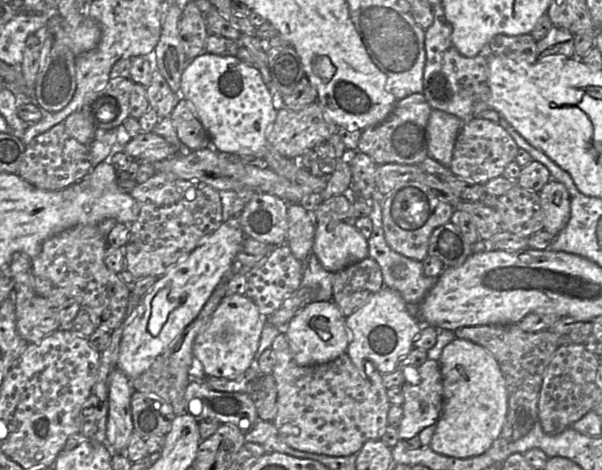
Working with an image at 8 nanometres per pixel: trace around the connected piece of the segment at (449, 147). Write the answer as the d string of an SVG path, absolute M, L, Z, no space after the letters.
M432 109L426 128L429 156L449 168L456 138L463 124L452 114Z

